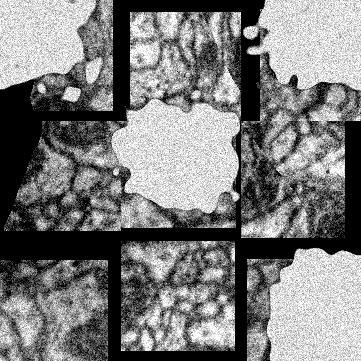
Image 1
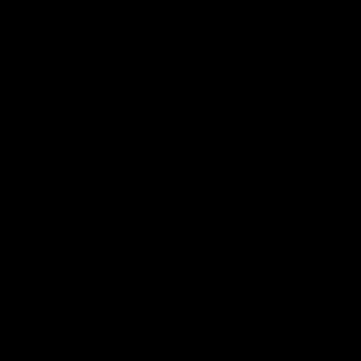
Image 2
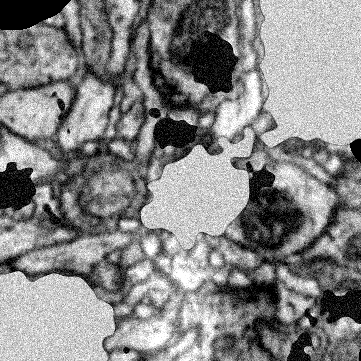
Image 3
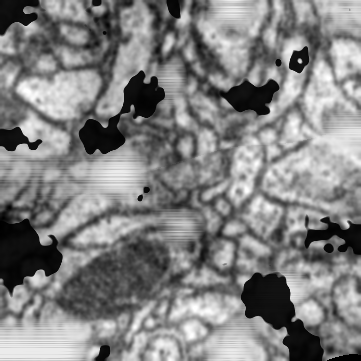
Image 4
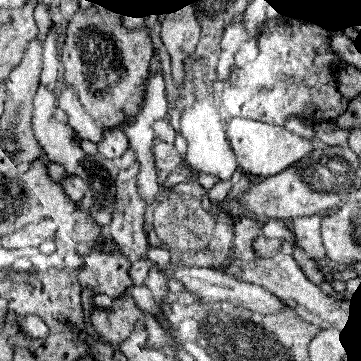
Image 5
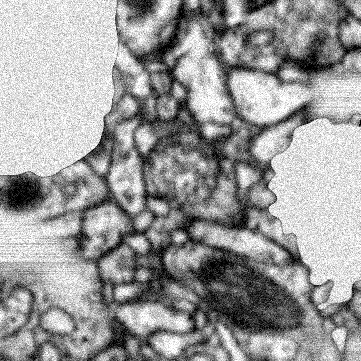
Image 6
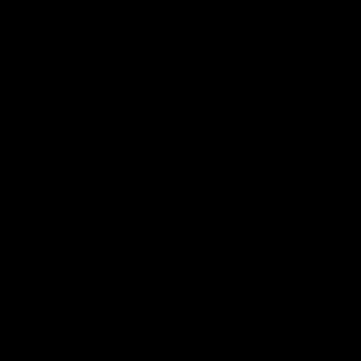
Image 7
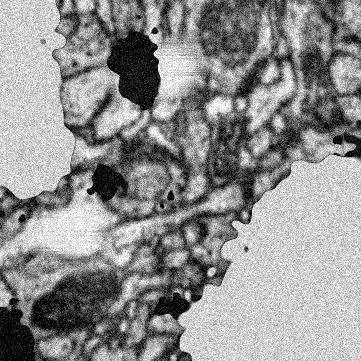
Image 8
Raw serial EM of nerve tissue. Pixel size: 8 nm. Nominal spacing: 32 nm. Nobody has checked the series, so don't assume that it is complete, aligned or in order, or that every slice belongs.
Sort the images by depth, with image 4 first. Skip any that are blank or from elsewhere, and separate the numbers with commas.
4, 6, 5, 3, 8, 1

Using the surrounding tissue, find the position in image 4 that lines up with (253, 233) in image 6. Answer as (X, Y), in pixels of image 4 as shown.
(115, 215)

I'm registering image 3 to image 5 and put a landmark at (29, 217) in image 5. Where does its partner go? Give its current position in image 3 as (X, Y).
(236, 234)

